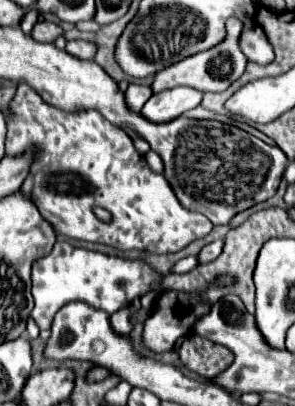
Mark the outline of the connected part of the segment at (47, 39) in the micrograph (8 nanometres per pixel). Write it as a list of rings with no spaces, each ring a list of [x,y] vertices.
[[[38,21],[34,27],[32,27],[32,31],[30,31],[30,35],[36,39],[36,41],[40,41],[40,43],[52,43],[58,35],[62,35],[64,31],[56,25],[56,23],[52,23],[52,21]]]

